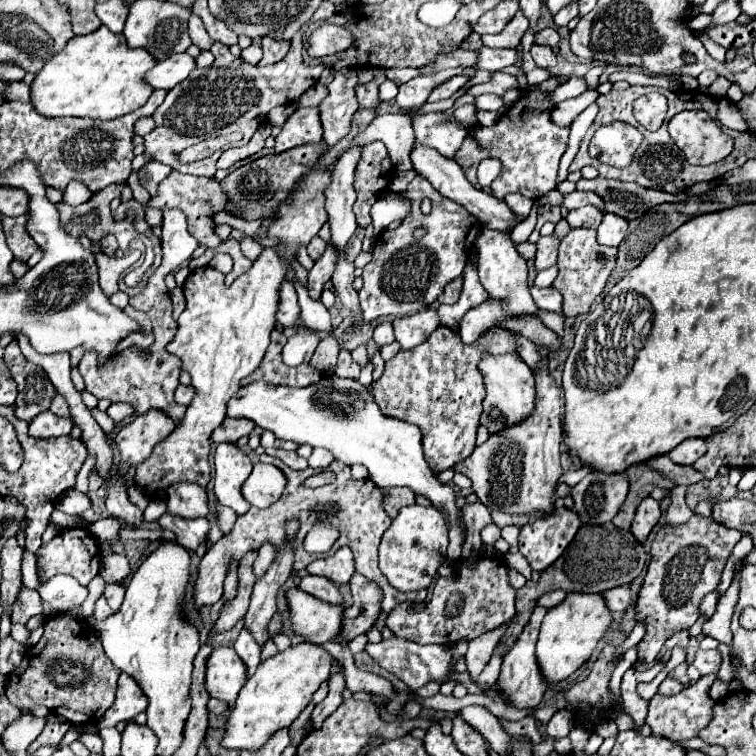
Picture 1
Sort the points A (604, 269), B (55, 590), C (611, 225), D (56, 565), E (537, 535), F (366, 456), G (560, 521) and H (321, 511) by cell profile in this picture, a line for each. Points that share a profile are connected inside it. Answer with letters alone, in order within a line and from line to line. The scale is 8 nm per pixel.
A
B
C
D
E G
F
H

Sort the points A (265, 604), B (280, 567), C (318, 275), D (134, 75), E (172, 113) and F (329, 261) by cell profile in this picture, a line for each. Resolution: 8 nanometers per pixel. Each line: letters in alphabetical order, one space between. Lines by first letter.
A B
C F
D
E

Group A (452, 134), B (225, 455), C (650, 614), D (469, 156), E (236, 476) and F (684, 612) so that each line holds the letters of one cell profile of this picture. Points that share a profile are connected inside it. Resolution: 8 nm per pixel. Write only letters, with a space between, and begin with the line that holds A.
A
B E
C F
D

